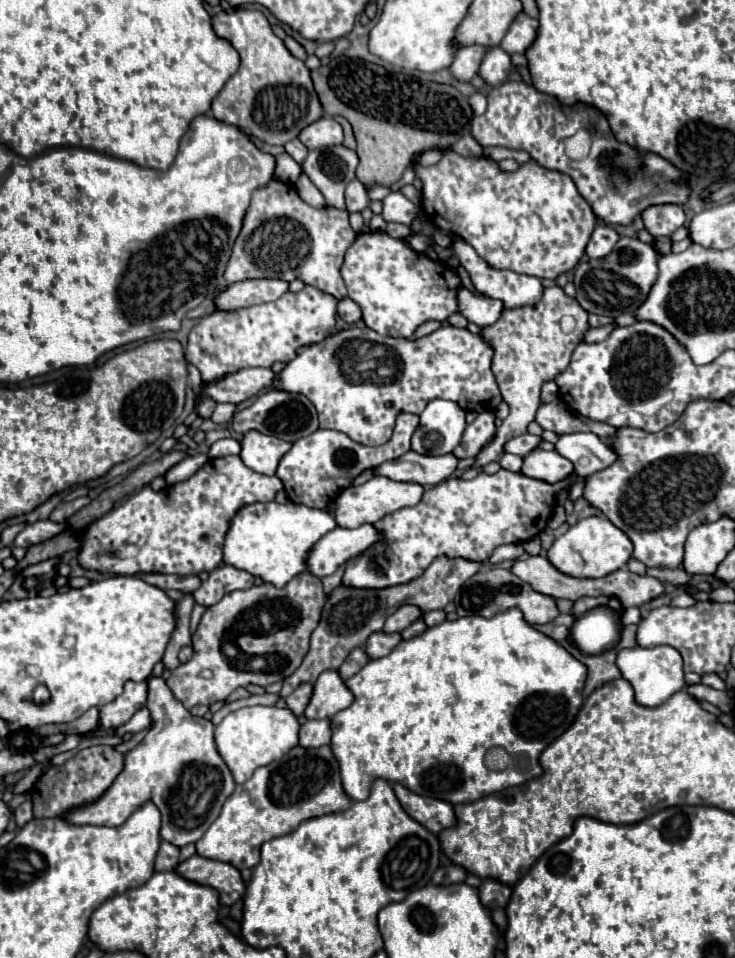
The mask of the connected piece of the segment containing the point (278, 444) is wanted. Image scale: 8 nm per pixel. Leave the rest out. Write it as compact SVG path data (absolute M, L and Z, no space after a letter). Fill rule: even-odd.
M251 430L249 434L243 436L239 456L245 462L245 466L249 466L251 470L255 470L259 474L273 476L281 456L289 448L291 448L291 444L285 440L279 440L275 436L265 436L261 432Z

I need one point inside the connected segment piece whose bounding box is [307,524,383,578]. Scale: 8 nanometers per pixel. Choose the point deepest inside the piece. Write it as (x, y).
(340, 545)

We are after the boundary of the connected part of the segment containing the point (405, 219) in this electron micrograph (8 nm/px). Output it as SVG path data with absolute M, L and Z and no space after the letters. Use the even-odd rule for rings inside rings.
M393 192L383 200L383 218L385 222L401 222L411 226L411 222L421 214L421 208L407 200L403 194Z

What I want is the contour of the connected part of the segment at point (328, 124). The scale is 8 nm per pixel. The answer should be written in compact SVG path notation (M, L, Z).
M321 116L313 126L307 126L301 134L299 140L309 148L325 148L325 146L337 146L343 144L343 128L339 122L335 122L329 116Z

